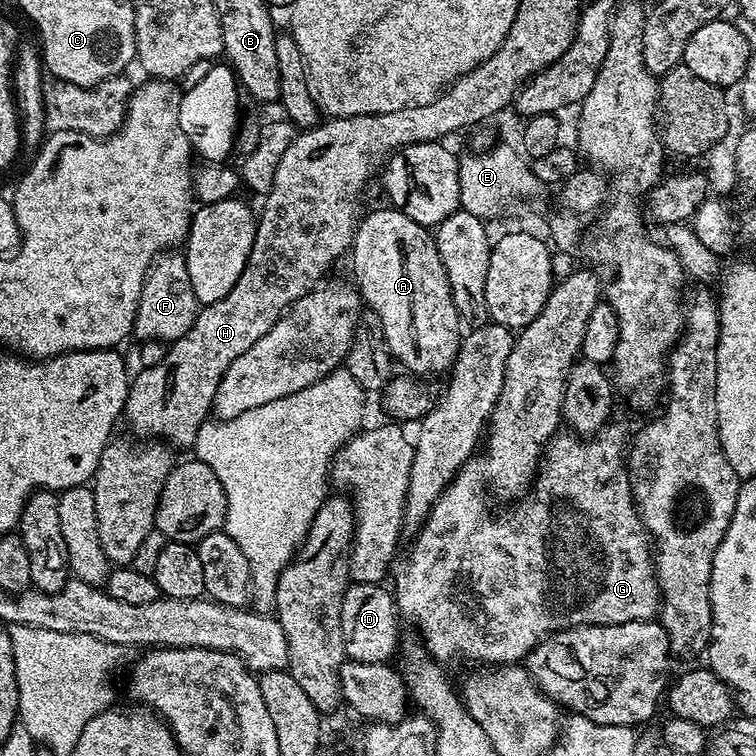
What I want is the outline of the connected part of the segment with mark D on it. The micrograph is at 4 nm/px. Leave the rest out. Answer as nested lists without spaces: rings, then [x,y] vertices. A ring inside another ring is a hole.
[[[349,583],[342,602],[342,626],[344,639],[348,642],[347,659],[349,660],[382,664],[391,661],[392,655],[393,657],[397,655],[398,645],[401,643],[401,621],[398,619],[398,609],[393,593],[389,589],[387,592],[384,587],[383,583]]]

